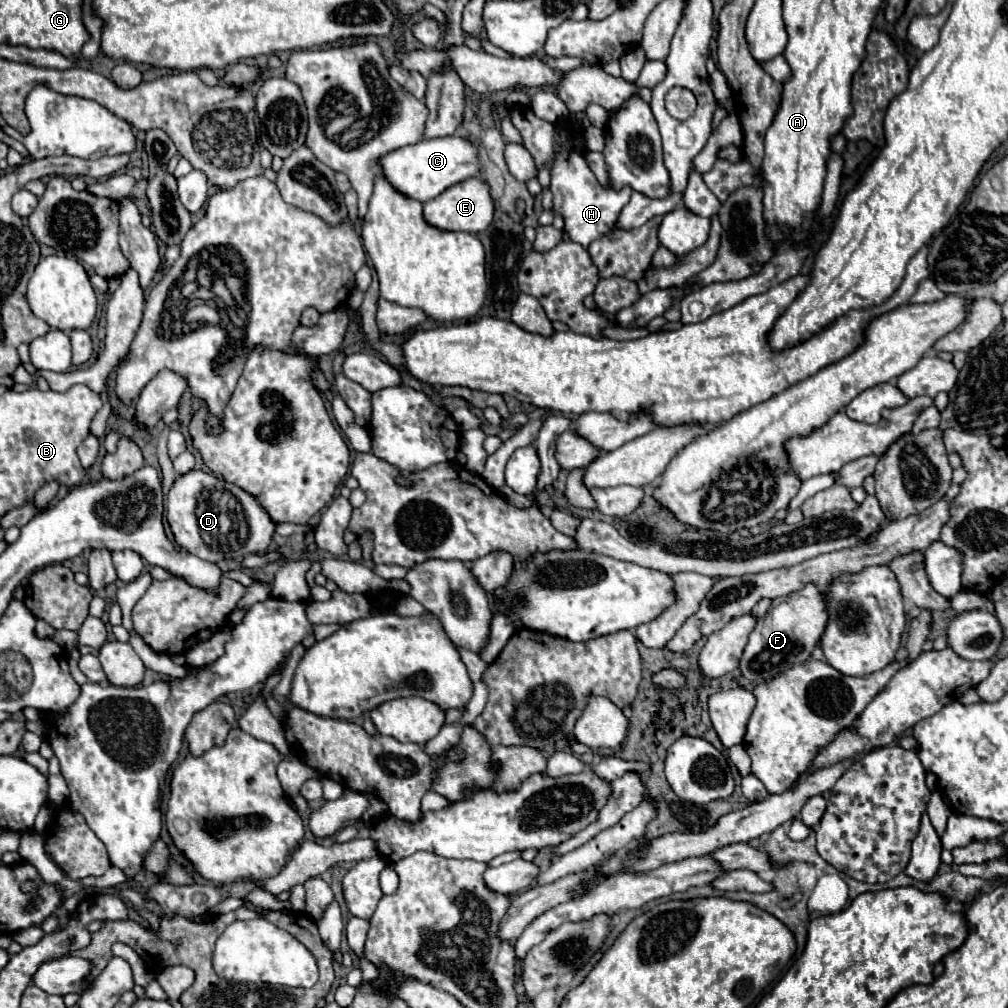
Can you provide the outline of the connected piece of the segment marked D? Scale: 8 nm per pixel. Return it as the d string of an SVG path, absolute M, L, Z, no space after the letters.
M191 470L173 482L167 496L167 520L177 546L209 562L219 562L225 556L237 560L249 554L263 554L269 550L275 532L269 514L251 494L203 470Z

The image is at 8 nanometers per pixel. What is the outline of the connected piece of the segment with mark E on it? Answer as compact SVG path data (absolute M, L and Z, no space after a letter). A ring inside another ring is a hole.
M467 178L445 192L441 192L437 198L423 204L423 218L429 226L435 226L439 230L451 230L451 232L469 232L477 234L485 230L493 220L493 198L489 194L489 186L477 178Z

